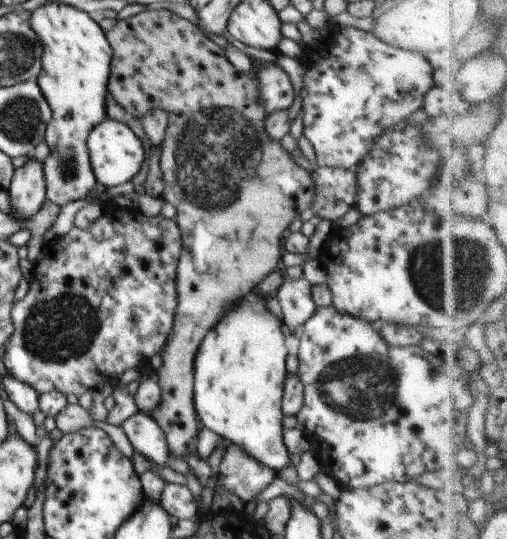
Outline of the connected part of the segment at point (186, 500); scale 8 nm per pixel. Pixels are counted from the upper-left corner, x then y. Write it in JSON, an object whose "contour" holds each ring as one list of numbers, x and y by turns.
{"contour":[[166,484,160,502,168,514,179,520,192,518,198,512,198,504,186,485]]}

